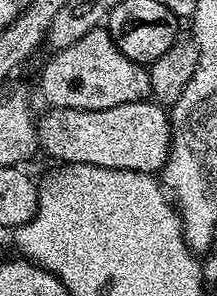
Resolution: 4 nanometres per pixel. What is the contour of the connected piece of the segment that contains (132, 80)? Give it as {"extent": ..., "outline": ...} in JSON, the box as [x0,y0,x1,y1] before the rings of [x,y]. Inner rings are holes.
{"extent":[42,30,151,109],"outline":[[[109,30],[84,33],[76,45],[53,52],[42,71],[42,95],[50,107],[112,109],[116,105],[140,103],[151,98],[150,72],[145,66],[120,53]]]}

